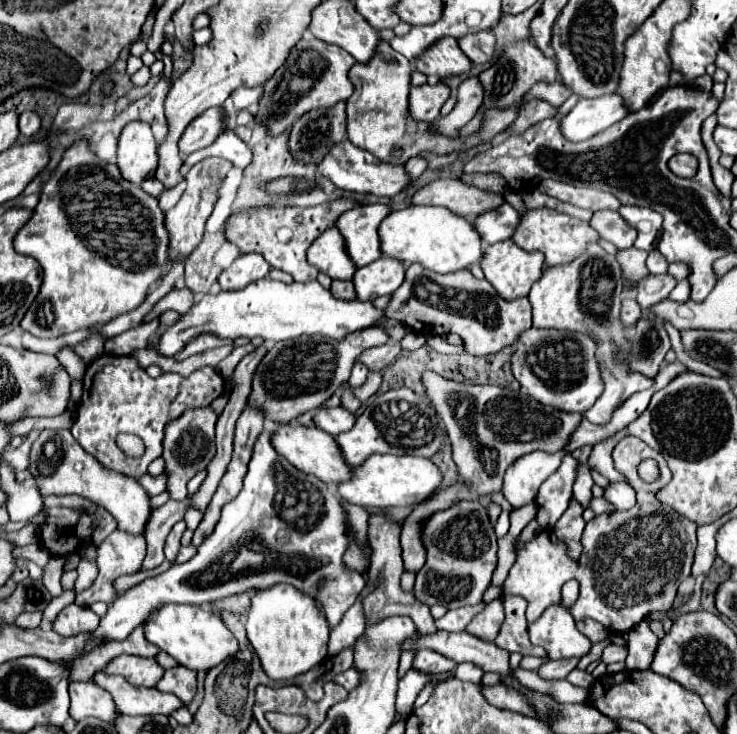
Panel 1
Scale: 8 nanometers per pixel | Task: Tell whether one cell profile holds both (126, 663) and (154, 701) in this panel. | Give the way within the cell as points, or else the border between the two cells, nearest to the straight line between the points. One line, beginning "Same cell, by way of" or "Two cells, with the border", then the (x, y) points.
Two cells, with the border (104, 670), (107, 674), (122, 676), (133, 686), (156, 687)

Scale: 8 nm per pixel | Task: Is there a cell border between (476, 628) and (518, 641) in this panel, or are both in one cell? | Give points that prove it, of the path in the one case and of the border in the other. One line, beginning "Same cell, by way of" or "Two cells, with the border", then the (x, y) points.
Two cells, with the border (494, 642), (504, 622), (504, 600), (502, 599), (502, 597)

